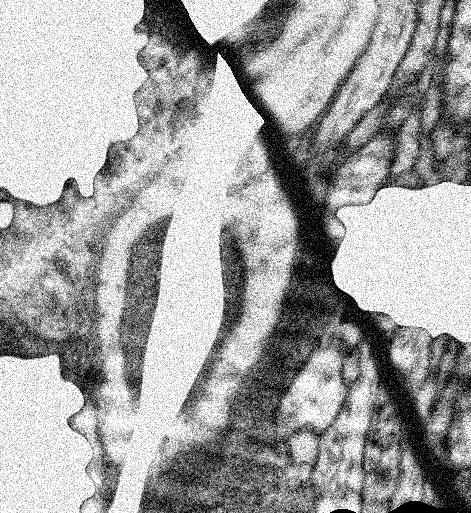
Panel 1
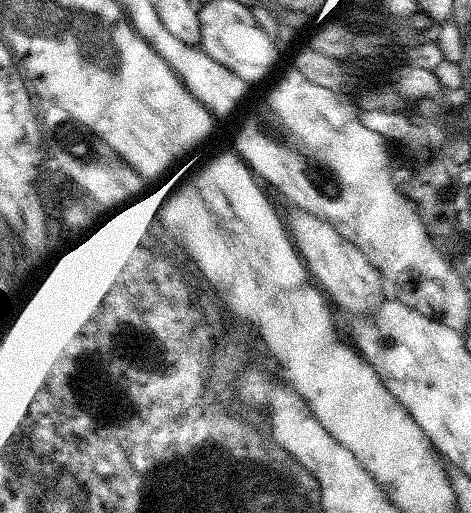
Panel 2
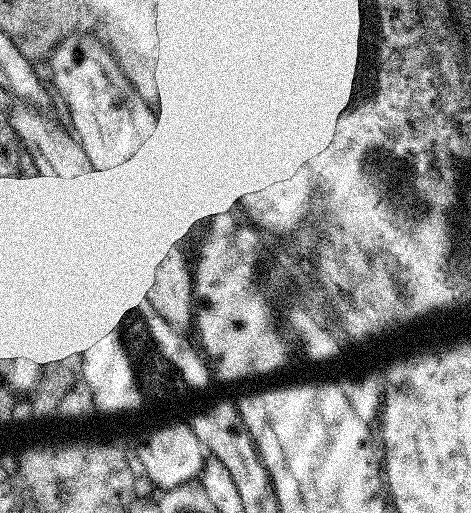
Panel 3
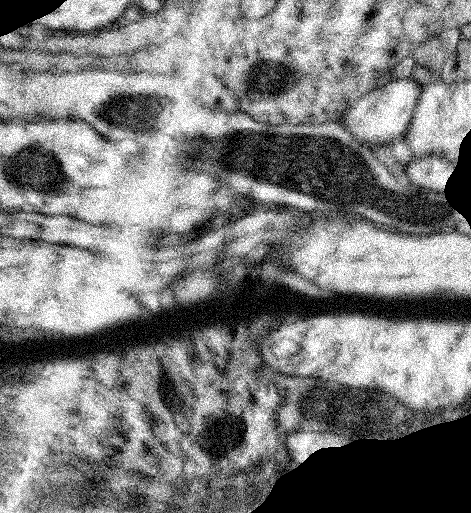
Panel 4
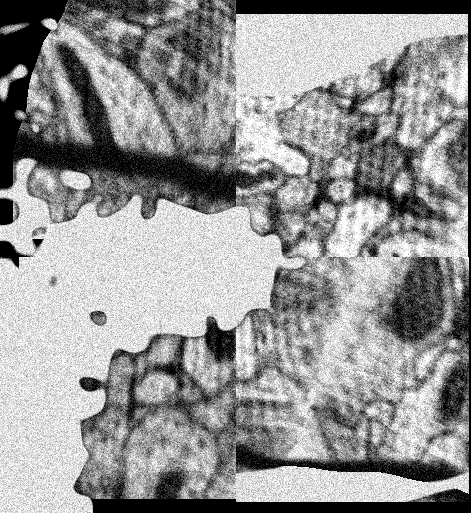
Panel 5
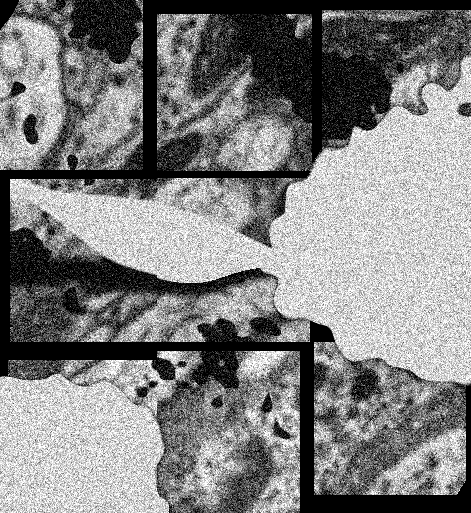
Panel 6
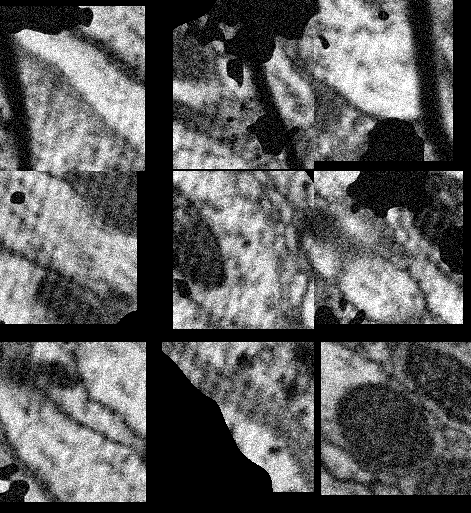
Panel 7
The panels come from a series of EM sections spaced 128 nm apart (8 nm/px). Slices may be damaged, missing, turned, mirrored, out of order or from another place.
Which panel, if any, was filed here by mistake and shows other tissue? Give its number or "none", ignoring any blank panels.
5

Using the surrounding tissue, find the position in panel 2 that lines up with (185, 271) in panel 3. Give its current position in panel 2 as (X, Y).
(292, 243)

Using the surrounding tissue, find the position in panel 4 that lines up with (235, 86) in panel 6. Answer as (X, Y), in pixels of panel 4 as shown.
(232, 127)

